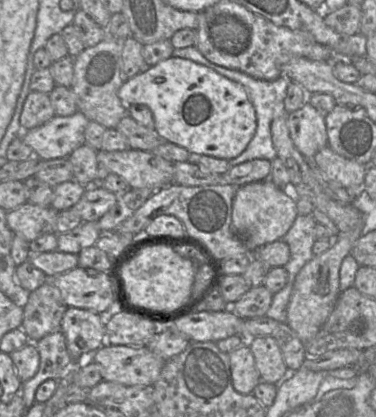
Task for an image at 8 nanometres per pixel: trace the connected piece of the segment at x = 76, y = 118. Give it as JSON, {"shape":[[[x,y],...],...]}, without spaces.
{"shape":[[[77,111],[71,116],[54,116],[45,124],[23,130],[19,135],[40,160],[67,158],[84,143],[84,130],[89,119]]]}

